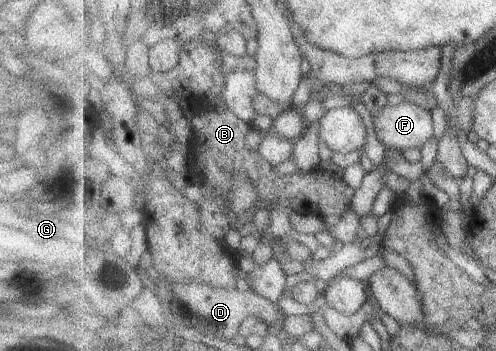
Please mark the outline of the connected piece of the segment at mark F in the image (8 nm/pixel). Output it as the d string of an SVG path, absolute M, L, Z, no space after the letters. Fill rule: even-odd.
M401 100L371 116L376 138L386 148L422 147L433 137L433 116L417 104Z

